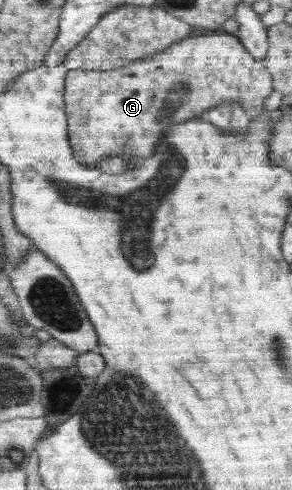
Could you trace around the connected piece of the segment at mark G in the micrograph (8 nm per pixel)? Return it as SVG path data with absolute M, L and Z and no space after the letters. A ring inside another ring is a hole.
M223 30L200 32L181 39L171 48L121 69L68 70L63 99L72 157L86 166L96 166L111 156L147 159L156 153L168 130L188 119L201 118L219 103L241 105L250 121L259 118L263 112L263 101L273 91L273 77L265 62L255 58L237 36Z

